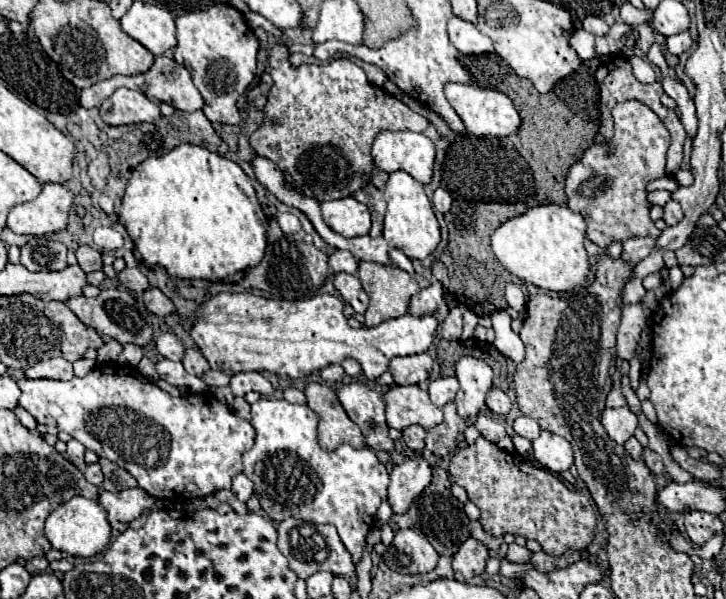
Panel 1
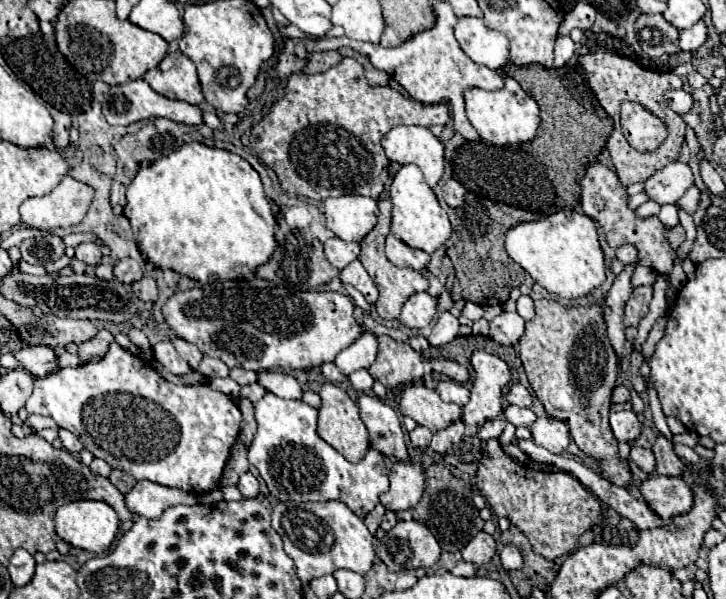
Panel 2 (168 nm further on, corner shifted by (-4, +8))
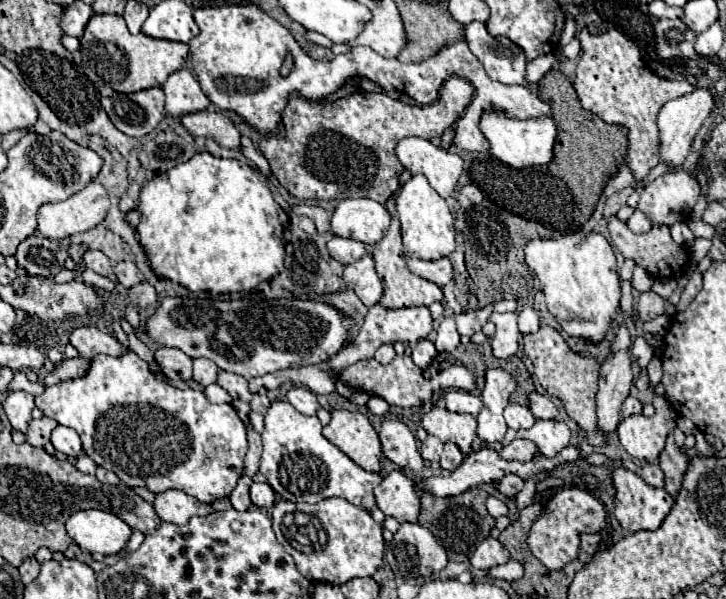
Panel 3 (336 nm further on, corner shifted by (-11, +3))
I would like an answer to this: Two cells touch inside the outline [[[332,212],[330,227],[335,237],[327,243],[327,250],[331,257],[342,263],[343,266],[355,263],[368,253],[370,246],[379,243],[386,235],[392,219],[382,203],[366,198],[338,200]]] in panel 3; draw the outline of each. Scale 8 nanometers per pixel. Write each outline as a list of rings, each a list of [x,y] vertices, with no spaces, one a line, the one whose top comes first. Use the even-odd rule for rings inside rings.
[[[366,198],[338,200],[332,212],[332,233],[338,237],[359,241],[367,247],[381,241],[392,219],[382,203]]]
[[[335,235],[335,237],[327,243],[327,250],[333,259],[345,266],[355,263],[355,261],[363,257],[364,254],[367,254],[369,247],[363,243],[359,243],[359,241],[352,241],[352,239]]]

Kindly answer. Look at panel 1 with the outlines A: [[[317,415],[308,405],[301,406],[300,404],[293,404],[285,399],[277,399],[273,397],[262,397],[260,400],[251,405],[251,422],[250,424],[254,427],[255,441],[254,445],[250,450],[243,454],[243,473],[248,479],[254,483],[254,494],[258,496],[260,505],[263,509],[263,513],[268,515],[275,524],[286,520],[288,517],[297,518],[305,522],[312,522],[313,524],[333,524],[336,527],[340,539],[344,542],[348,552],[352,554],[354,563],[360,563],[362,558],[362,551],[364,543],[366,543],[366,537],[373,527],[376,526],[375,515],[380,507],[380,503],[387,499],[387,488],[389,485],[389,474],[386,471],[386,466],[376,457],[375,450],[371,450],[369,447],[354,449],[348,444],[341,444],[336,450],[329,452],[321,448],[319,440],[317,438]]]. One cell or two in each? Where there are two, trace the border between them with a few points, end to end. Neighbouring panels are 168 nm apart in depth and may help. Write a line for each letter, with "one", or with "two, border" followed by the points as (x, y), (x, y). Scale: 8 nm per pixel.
A: one

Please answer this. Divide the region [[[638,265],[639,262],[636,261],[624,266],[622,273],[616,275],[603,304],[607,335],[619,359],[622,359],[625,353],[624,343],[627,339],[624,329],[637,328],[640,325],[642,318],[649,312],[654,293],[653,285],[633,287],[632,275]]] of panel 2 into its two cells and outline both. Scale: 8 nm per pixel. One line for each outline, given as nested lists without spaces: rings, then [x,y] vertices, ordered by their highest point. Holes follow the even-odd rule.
[[[636,261],[636,263],[624,266],[622,273],[616,275],[614,284],[612,284],[610,291],[607,293],[605,304],[603,304],[607,335],[619,359],[622,359],[625,353],[624,343],[626,343],[627,339],[624,335],[623,317],[626,302],[628,302],[633,292],[632,275],[634,275],[638,265],[639,262]]]
[[[653,285],[633,287],[632,295],[626,302],[623,325],[624,328],[637,328],[646,314],[649,312],[649,304],[654,293]]]

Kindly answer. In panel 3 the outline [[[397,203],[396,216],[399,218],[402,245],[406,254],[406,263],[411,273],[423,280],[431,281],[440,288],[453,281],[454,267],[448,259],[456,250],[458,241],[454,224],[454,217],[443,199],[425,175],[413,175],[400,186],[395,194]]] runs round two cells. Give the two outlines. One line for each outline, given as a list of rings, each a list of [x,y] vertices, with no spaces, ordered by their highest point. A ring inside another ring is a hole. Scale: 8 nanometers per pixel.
[[[413,175],[400,186],[395,194],[397,203],[396,216],[399,218],[402,245],[406,256],[435,261],[448,257],[456,250],[458,241],[454,224],[454,217],[443,199],[425,175]]]
[[[406,256],[406,263],[411,273],[423,280],[435,283],[440,288],[454,279],[454,267],[448,257],[435,261],[425,261],[424,259]]]

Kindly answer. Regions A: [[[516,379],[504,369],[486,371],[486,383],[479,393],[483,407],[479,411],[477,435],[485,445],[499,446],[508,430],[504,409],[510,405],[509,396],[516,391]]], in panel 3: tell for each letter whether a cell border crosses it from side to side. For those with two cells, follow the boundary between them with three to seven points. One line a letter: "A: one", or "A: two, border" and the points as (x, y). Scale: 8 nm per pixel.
A: one

